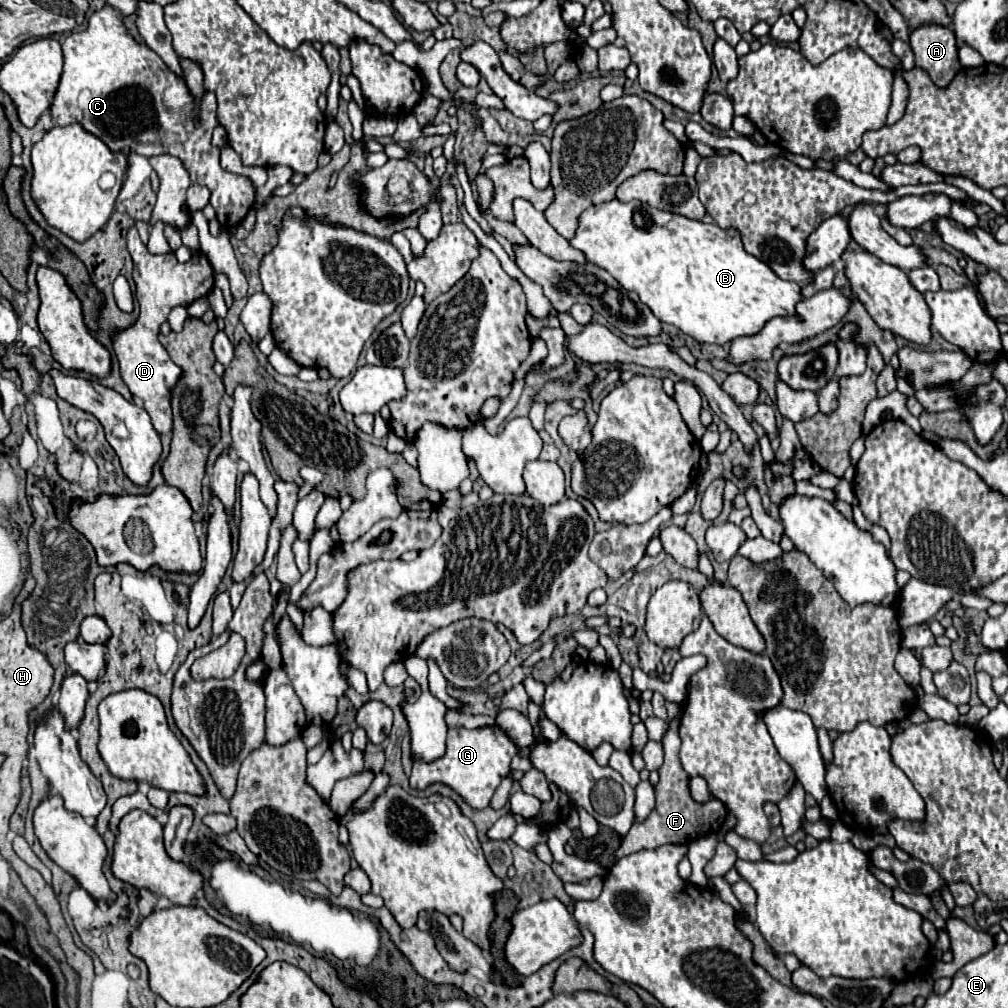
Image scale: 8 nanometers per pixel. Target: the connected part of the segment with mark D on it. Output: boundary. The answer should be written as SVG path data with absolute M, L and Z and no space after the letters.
M133 226L127 234L127 248L133 258L133 280L137 284L137 298L141 304L141 316L133 326L113 336L113 348L121 366L121 378L131 390L131 394L143 400L143 408L149 412L153 426L159 434L169 434L173 430L171 420L171 390L177 380L181 380L183 370L169 358L167 350L159 342L161 324L167 320L175 306L189 306L191 302L209 294L215 284L215 272L211 274L211 264L205 254L195 254L189 262L177 262L175 254L155 256L141 242L137 228Z

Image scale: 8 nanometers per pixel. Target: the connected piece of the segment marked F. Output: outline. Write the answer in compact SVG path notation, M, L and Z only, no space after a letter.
M681 718L669 720L669 728L667 728L667 732L665 732L665 736L661 740L663 752L665 752L665 762L659 768L659 778L661 780L655 786L657 806L653 808L653 812L647 816L645 822L631 826L631 830L623 838L621 848L617 850L617 858L639 852L643 848L657 848L661 844L689 844L699 836L719 832L719 828L725 822L727 808L725 808L725 804L721 800L713 798L713 800L707 800L707 802L695 802L689 796L689 774L681 768L681 762L679 762L679 746L681 746L679 720Z

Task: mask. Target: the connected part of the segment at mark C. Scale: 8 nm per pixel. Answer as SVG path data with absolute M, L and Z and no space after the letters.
M103 6L101 10L93 12L89 18L89 26L83 32L79 34L73 32L71 36L67 36L63 42L63 56L65 56L63 76L51 104L51 116L57 126L79 122L87 132L101 138L113 152L133 150L143 156L155 156L155 154L179 156L185 168L189 170L191 180L197 184L205 184L211 190L211 206L217 212L219 224L223 228L241 224L241 220L247 216L247 212L255 202L255 186L247 176L231 174L223 170L219 164L219 148L211 144L211 134L215 126L219 126L215 92L205 92L199 106L195 106L185 80L175 72L169 72L169 68L165 68L163 60L151 48L137 42L127 32L123 24L123 14L117 12L117 8L113 6Z

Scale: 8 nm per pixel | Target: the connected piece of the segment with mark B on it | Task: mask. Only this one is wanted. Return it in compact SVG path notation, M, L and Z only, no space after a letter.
M615 198L587 208L579 218L571 246L581 250L589 262L607 270L625 290L637 292L661 322L677 326L701 344L725 344L739 336L753 336L775 316L795 316L795 306L803 300L797 282L781 280L765 262L743 250L741 236L735 228L723 230L717 224L689 220L639 200L619 202Z

